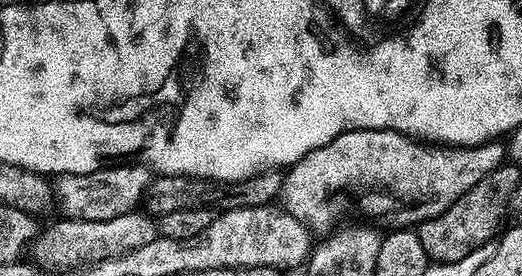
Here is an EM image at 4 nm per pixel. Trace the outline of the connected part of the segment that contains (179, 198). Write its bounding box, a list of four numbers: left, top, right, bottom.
[147,171,283,218]

